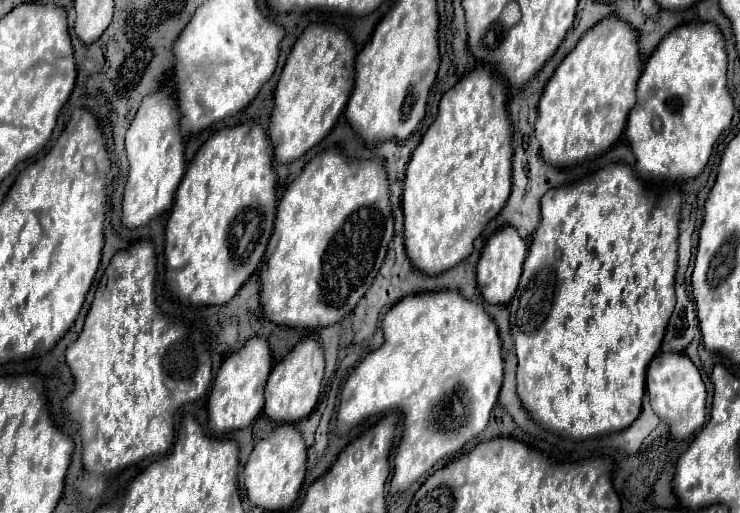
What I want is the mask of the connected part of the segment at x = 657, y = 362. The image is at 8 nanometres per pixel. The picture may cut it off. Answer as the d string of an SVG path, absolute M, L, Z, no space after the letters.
M658 354L648 366L646 390L652 410L670 426L674 438L688 438L698 432L706 422L706 386L700 378L700 370L686 354Z

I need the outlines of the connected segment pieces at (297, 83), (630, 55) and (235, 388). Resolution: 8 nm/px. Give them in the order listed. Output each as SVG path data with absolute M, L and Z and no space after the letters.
M310 24L296 40L274 90L274 110L268 128L278 164L298 160L334 128L354 88L354 58L356 48L350 36L334 26Z
M608 16L590 28L576 48L562 60L554 76L544 88L538 102L538 122L536 138L540 142L542 158L552 166L572 166L588 156L598 156L610 150L610 146L620 138L628 112L636 104L636 82L640 78L640 56L638 56L638 36L620 18Z
M250 338L238 352L230 354L216 378L208 396L208 426L214 432L230 432L246 428L264 408L264 386L272 370L272 356L264 338Z

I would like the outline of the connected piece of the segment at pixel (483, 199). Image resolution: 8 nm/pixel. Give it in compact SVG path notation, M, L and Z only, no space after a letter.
M476 68L466 74L440 100L436 120L412 152L406 168L402 210L404 246L410 262L424 274L442 274L470 256L474 240L486 224L504 208L512 188L512 124L508 116L506 82L492 68Z

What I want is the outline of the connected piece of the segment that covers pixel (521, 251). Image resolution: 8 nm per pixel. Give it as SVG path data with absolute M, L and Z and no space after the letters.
M506 226L502 230L498 230L494 236L490 236L490 240L486 242L482 256L478 260L478 266L476 266L476 280L478 280L480 292L486 302L506 304L512 300L512 296L518 288L518 280L522 274L522 264L524 264L526 252L528 252L526 242L518 236L516 228L512 228L512 226Z

